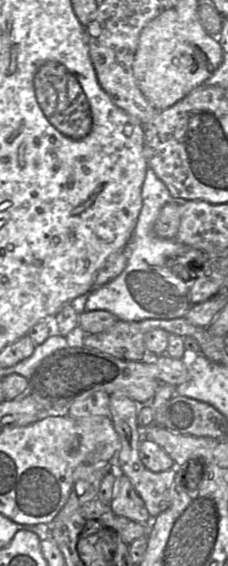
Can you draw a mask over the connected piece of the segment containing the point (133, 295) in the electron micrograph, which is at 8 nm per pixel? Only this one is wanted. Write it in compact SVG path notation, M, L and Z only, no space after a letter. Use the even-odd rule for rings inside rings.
M150 167L146 170L141 196L142 208L132 237L126 246L126 266L117 277L89 292L84 310L107 310L114 314L118 321L170 320L185 317L193 306L189 299L187 282L198 277L205 267L205 261L194 256L178 258L178 255L190 251L190 248L199 252L201 250L180 243L175 238L160 238L155 234L154 224L161 209L172 200L172 197L167 186ZM176 265L186 266L186 272L190 274L189 280L184 280L172 271L172 267Z

